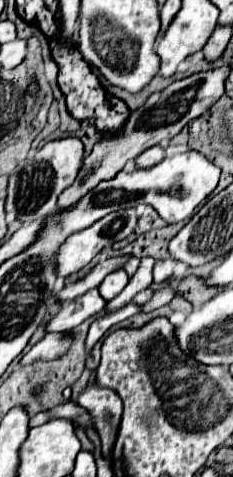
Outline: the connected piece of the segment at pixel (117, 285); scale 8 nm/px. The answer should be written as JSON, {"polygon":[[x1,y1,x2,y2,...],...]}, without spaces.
{"polygon":[[119,268,119,270,113,270,111,274,105,276,105,280,101,282,99,290,103,292,103,298,111,300,111,298,115,298,127,286,127,282,129,282,127,272,123,268]]}

